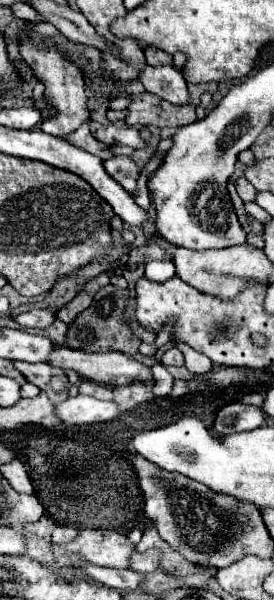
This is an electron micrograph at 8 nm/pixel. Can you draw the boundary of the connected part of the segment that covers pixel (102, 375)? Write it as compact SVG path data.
M53 345L51 359L47 361L59 369L77 371L79 377L103 385L127 385L133 381L151 381L151 367L141 365L133 357L119 351L85 353L63 345Z

